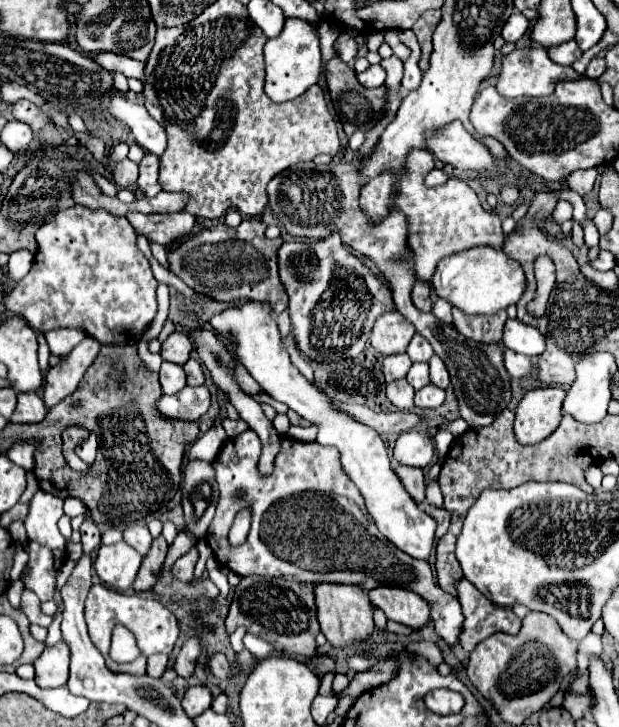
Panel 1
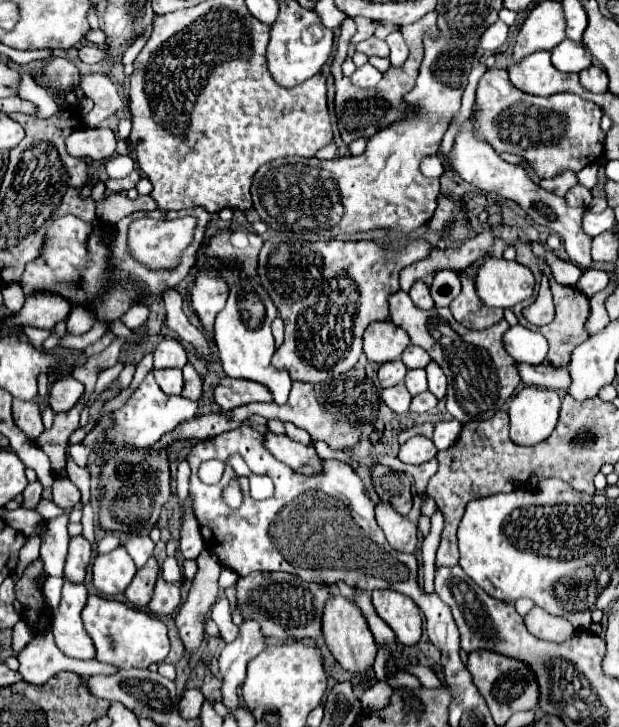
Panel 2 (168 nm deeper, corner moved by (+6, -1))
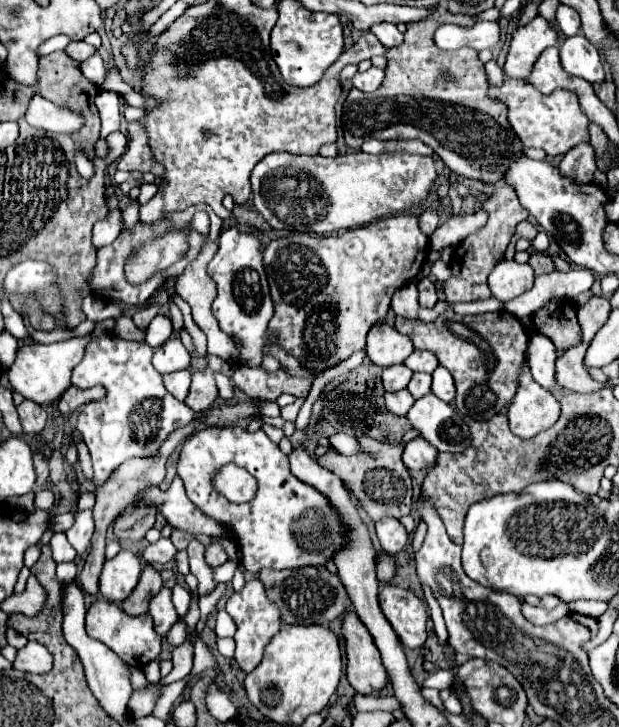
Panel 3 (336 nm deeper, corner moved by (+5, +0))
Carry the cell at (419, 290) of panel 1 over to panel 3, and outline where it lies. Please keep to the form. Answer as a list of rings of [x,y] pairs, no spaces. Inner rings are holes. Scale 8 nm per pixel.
[[[423,277],[419,281],[419,303],[423,307],[429,307],[429,309],[435,307],[435,303],[437,303],[437,289],[427,277]]]

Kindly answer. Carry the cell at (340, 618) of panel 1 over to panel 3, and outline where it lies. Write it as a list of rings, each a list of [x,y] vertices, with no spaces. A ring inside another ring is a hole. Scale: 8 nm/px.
[[[347,613],[343,621],[343,637],[347,643],[347,679],[361,695],[373,695],[385,689],[387,669],[381,663],[379,649],[355,613]]]

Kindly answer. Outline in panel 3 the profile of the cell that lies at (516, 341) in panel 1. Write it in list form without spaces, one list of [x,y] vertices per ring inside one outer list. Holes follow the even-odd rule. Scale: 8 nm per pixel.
[[[531,333],[529,335],[529,345],[527,345],[527,359],[531,365],[531,375],[533,379],[549,389],[557,389],[557,379],[555,379],[555,361],[557,361],[557,349],[553,341],[541,333]]]

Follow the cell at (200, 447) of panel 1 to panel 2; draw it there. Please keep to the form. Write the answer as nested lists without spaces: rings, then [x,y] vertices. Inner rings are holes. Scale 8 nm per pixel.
[[[182,460],[178,466],[178,496],[180,496],[180,504],[182,498],[186,498],[188,494],[188,478],[190,478],[190,464],[188,460]]]

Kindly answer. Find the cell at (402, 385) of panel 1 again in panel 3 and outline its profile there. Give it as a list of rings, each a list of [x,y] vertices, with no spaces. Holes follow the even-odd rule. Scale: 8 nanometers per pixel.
[[[407,389],[395,391],[395,393],[385,393],[385,407],[393,415],[401,415],[403,417],[413,407],[413,403],[415,403],[415,399]]]

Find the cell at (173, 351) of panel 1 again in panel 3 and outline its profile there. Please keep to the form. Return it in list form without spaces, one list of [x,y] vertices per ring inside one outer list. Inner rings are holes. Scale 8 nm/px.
[[[171,337],[165,345],[155,349],[153,367],[161,375],[167,375],[167,373],[173,373],[173,371],[181,371],[181,369],[189,367],[189,353],[183,347],[179,337]]]

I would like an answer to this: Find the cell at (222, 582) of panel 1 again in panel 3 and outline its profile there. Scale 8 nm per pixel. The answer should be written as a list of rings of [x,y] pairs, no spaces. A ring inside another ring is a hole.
[[[224,610],[217,613],[217,637],[233,637],[235,635],[235,623],[229,619],[229,614]]]

